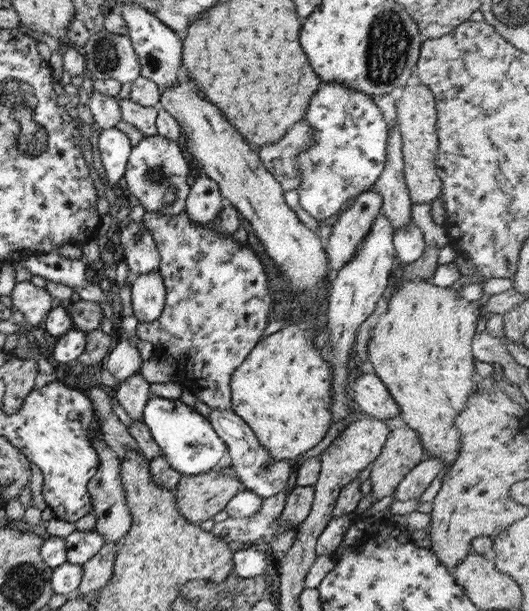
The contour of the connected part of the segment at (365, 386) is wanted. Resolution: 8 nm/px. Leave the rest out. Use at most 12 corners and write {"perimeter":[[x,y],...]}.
{"perimeter":[[357,373],[349,387],[355,408],[386,421],[399,415],[375,373]]}

